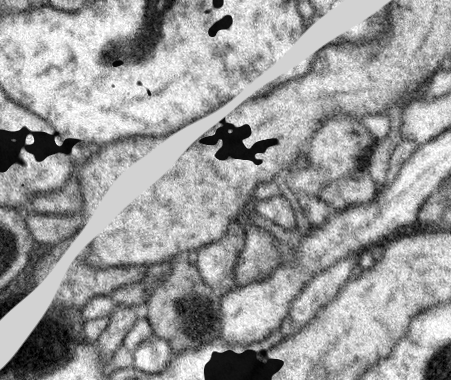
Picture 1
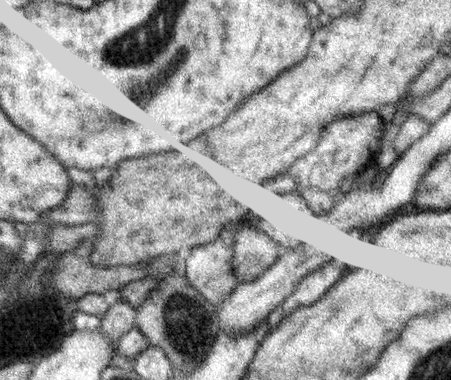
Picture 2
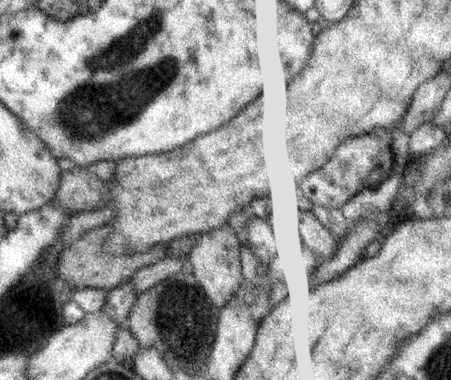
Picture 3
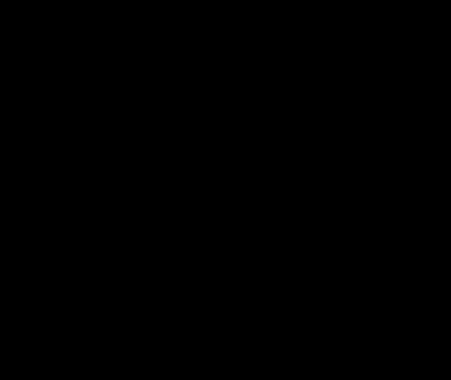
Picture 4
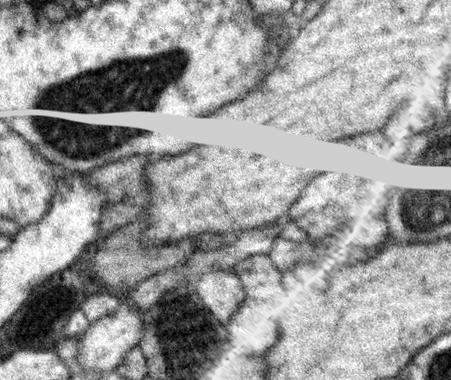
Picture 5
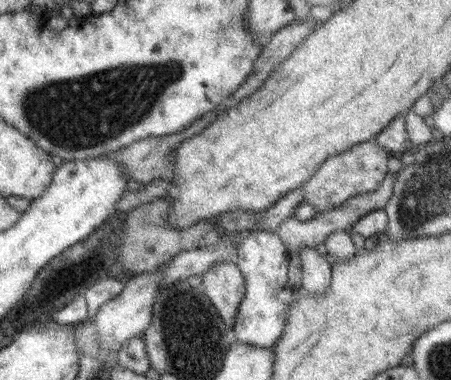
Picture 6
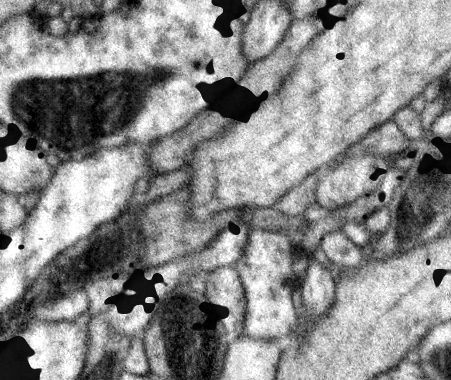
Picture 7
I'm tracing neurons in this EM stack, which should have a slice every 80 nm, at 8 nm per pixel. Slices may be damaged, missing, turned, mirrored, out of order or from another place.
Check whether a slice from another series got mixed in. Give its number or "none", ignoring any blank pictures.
none

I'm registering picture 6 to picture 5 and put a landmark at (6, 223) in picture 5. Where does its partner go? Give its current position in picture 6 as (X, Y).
(10, 203)

